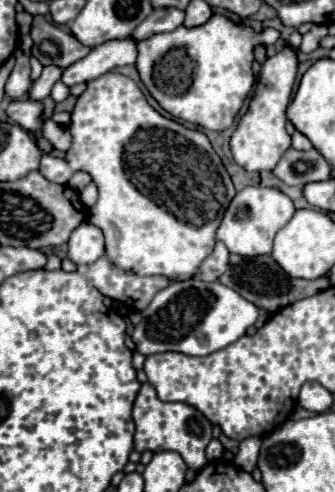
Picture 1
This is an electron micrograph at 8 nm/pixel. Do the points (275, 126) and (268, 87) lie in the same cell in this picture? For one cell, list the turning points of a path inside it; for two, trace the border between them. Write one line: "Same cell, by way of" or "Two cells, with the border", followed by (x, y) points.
Same cell, by way of (278, 126)

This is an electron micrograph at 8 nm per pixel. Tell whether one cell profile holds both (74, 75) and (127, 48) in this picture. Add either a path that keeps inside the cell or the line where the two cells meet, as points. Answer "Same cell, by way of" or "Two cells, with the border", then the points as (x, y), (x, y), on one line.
Same cell, by way of (100, 54)

